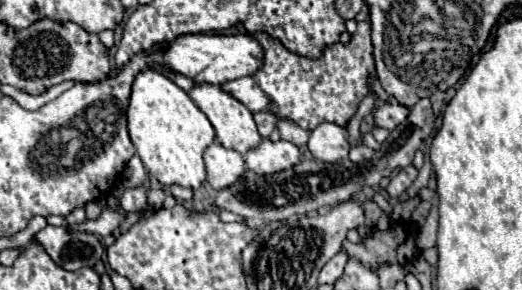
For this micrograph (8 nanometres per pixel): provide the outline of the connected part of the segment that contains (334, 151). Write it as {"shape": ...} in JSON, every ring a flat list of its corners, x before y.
{"shape":[[322,123,314,131,310,131,308,149,314,155,314,159,336,163,348,157,350,141,348,131,336,123]]}

